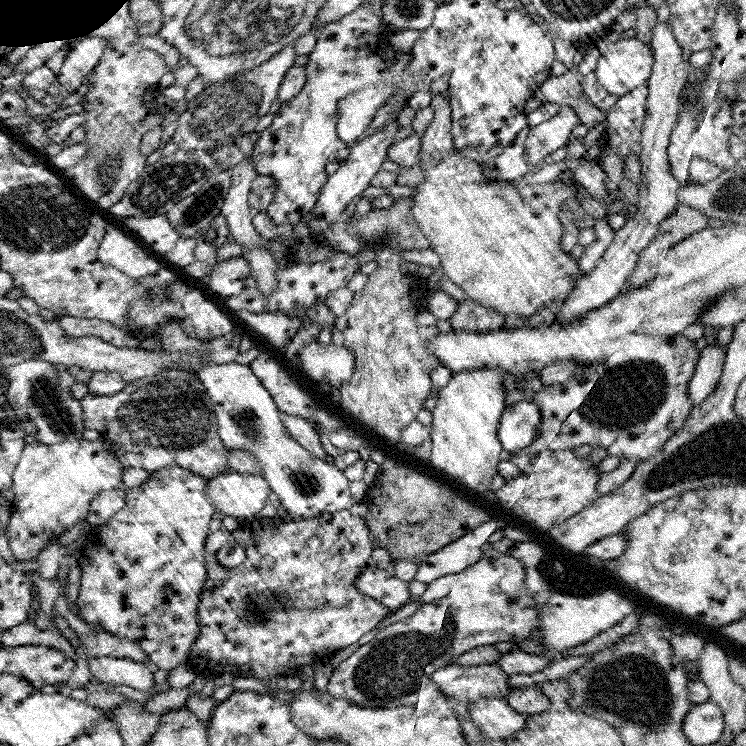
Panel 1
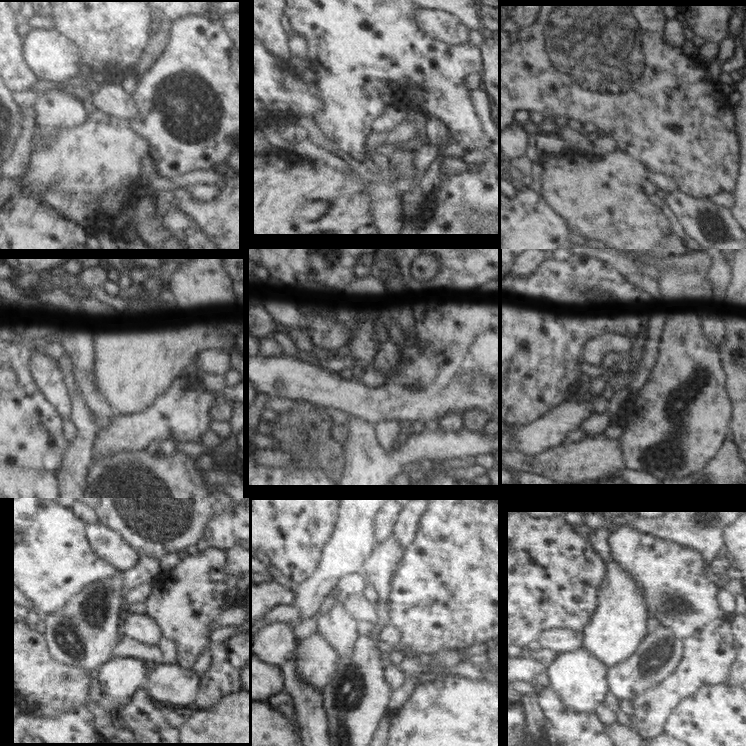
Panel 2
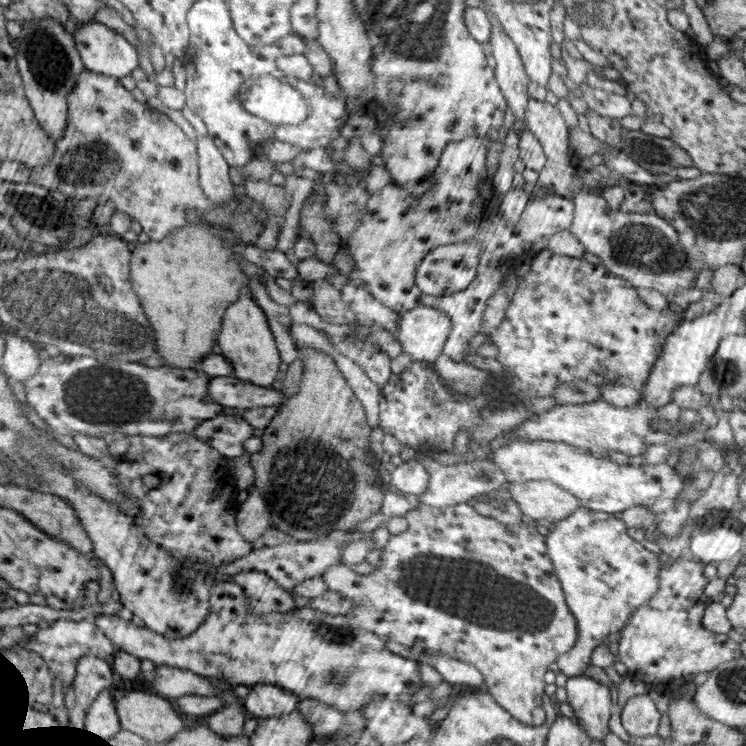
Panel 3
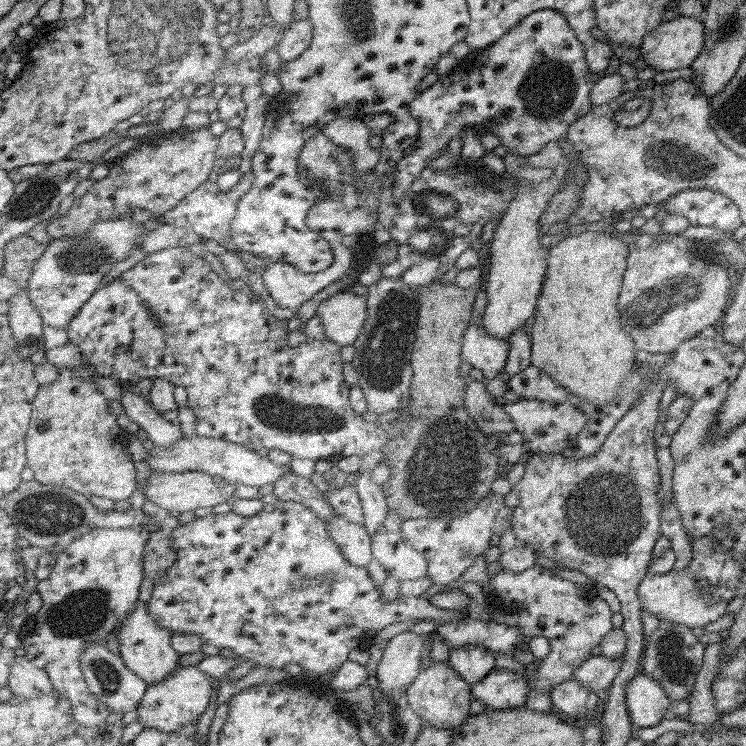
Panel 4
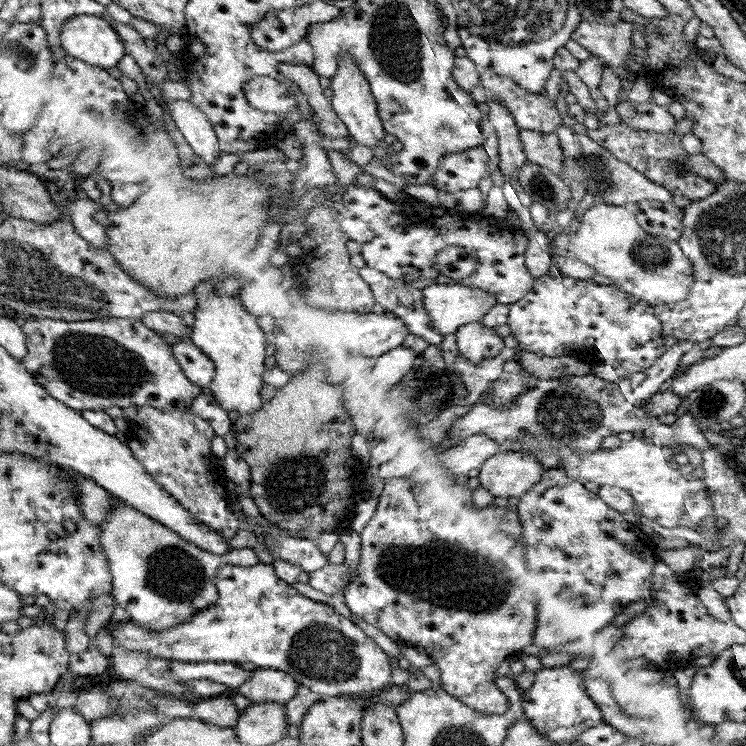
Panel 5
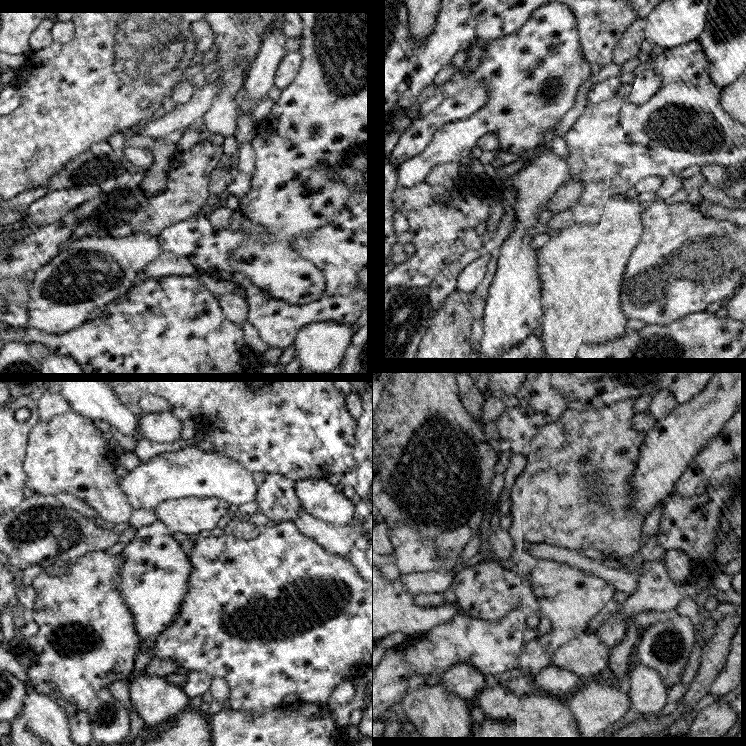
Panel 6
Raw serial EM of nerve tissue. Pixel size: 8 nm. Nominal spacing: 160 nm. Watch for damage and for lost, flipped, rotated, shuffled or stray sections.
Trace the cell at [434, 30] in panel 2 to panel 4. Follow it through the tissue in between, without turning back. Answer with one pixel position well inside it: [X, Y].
[296, 40]

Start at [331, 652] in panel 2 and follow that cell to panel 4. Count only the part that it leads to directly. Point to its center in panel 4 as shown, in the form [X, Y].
[443, 699]

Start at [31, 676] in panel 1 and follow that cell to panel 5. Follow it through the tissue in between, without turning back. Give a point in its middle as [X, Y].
[672, 633]

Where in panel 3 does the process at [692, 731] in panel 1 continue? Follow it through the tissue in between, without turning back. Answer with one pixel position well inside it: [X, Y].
[101, 721]

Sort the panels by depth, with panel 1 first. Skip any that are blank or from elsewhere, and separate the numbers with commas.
1, 5, 3, 6, 4, 2

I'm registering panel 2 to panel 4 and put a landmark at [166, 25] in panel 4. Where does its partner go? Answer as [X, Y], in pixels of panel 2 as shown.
[582, 44]

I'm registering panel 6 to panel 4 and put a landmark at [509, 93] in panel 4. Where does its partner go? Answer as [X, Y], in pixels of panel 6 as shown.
[519, 90]

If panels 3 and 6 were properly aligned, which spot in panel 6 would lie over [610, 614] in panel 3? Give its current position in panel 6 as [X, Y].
[140, 624]

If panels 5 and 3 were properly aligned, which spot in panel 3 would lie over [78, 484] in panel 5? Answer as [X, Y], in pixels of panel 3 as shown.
[76, 511]

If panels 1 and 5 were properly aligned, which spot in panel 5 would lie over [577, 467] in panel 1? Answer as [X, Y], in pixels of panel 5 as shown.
[150, 429]

